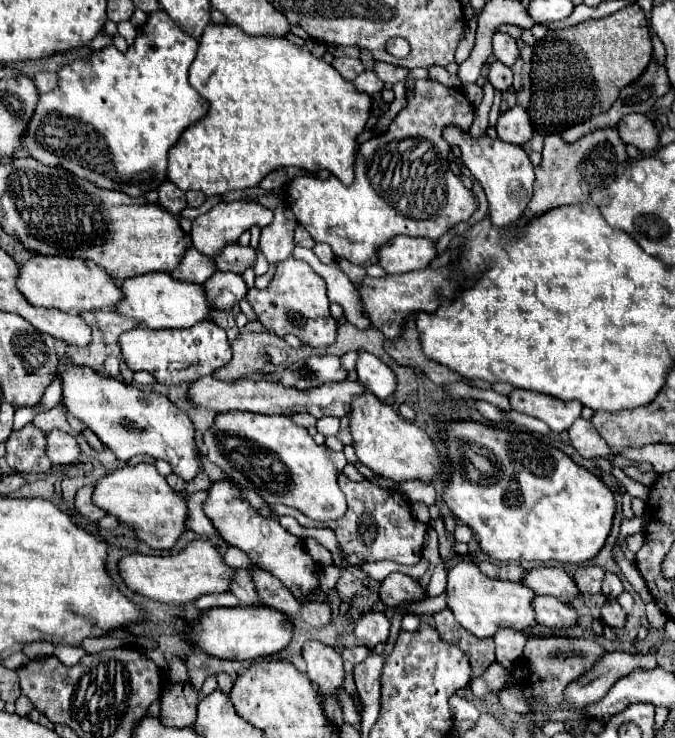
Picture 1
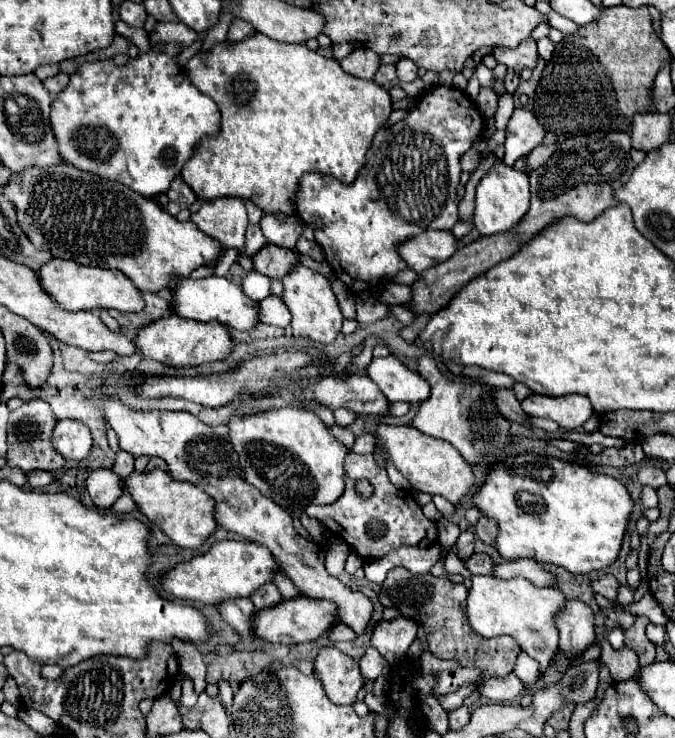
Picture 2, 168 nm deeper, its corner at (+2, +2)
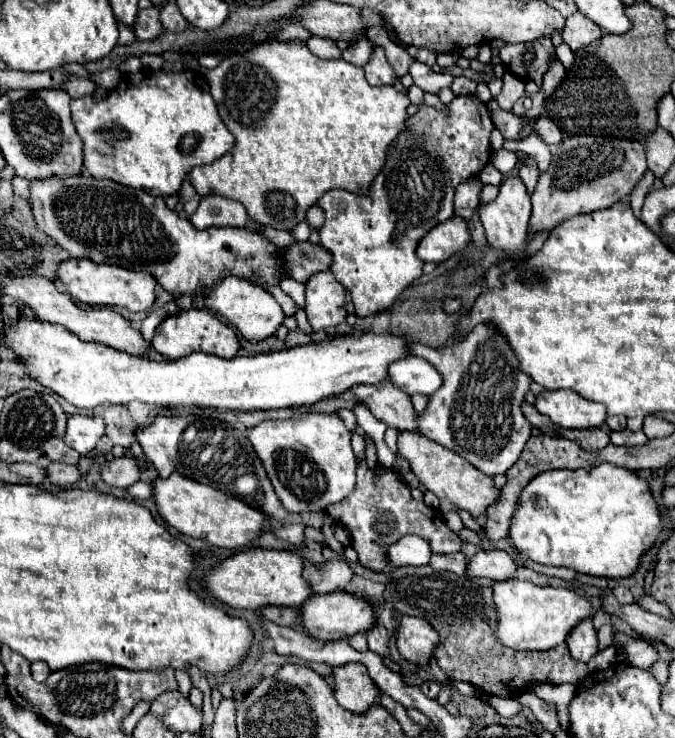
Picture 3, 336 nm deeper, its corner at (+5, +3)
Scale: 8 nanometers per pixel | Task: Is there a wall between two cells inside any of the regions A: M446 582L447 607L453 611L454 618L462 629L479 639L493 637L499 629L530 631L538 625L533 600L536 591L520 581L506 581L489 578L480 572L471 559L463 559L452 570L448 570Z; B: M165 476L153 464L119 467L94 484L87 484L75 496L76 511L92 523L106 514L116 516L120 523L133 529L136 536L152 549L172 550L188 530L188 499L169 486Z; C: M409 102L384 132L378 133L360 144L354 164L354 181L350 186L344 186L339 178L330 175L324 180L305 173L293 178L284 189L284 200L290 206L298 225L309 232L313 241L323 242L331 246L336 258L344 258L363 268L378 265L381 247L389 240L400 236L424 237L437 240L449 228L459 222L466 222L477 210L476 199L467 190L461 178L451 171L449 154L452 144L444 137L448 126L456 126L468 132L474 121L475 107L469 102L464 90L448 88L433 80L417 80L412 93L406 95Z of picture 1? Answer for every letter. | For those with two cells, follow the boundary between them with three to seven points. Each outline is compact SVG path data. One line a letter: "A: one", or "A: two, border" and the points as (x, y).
A: one
B: two, border (95, 485), (91, 496), (92, 501), (106, 513)
C: one

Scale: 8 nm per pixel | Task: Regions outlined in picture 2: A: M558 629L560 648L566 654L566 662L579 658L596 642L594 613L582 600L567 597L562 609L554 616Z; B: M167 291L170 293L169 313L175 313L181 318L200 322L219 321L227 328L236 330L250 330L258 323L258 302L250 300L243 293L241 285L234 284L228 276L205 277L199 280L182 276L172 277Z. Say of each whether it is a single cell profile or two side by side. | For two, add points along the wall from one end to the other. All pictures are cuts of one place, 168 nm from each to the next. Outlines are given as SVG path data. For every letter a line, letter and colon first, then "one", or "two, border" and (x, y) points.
A: one
B: one

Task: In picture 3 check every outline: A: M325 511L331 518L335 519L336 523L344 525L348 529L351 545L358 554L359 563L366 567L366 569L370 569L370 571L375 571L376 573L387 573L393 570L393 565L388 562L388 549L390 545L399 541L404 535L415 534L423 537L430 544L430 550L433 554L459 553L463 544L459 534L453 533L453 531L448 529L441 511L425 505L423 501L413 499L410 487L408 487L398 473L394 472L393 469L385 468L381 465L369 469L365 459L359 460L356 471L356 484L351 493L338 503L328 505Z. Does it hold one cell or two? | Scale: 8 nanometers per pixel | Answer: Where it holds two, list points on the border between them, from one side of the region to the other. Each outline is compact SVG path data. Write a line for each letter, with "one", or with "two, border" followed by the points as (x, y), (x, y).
A: one

